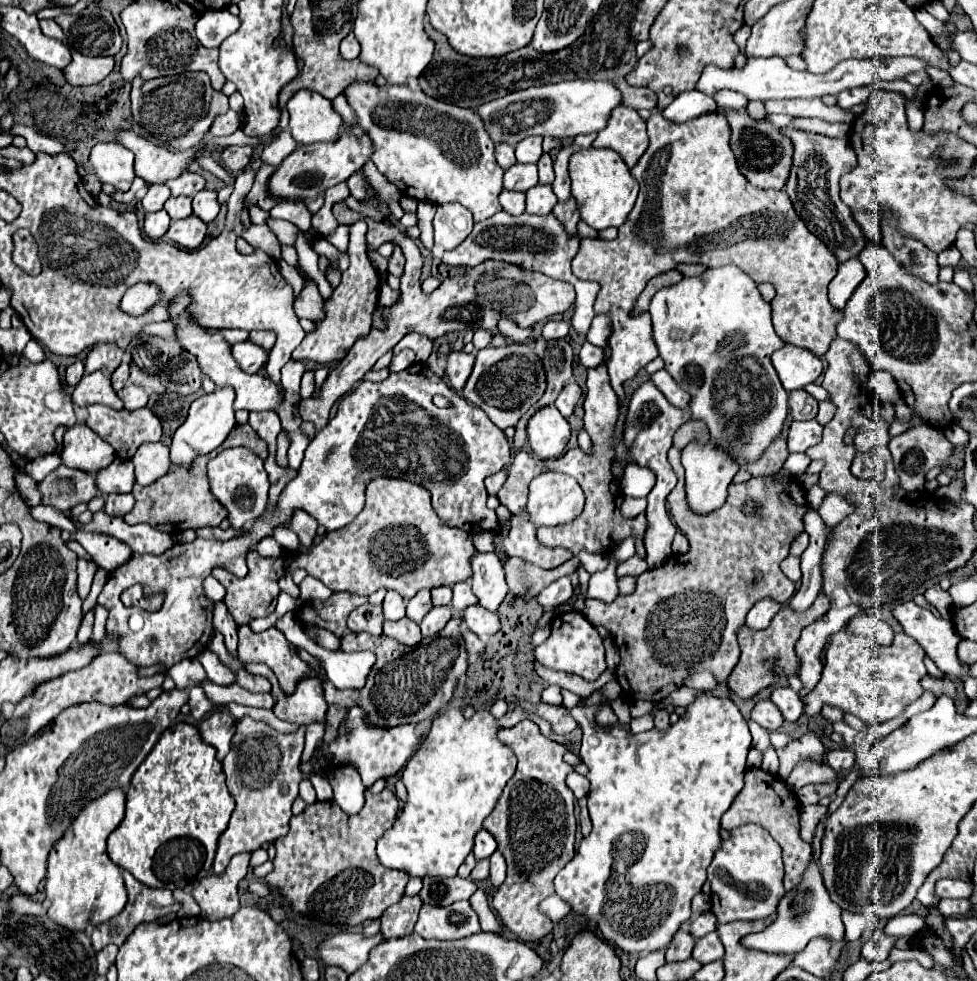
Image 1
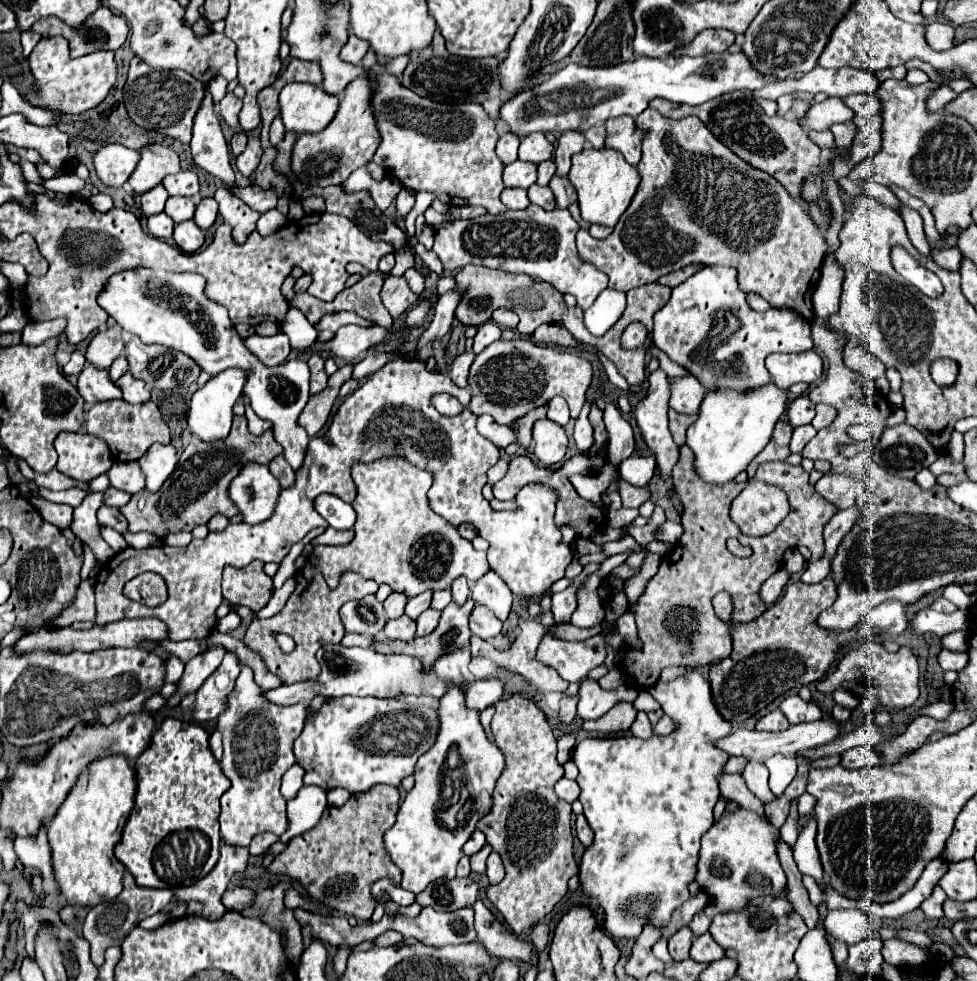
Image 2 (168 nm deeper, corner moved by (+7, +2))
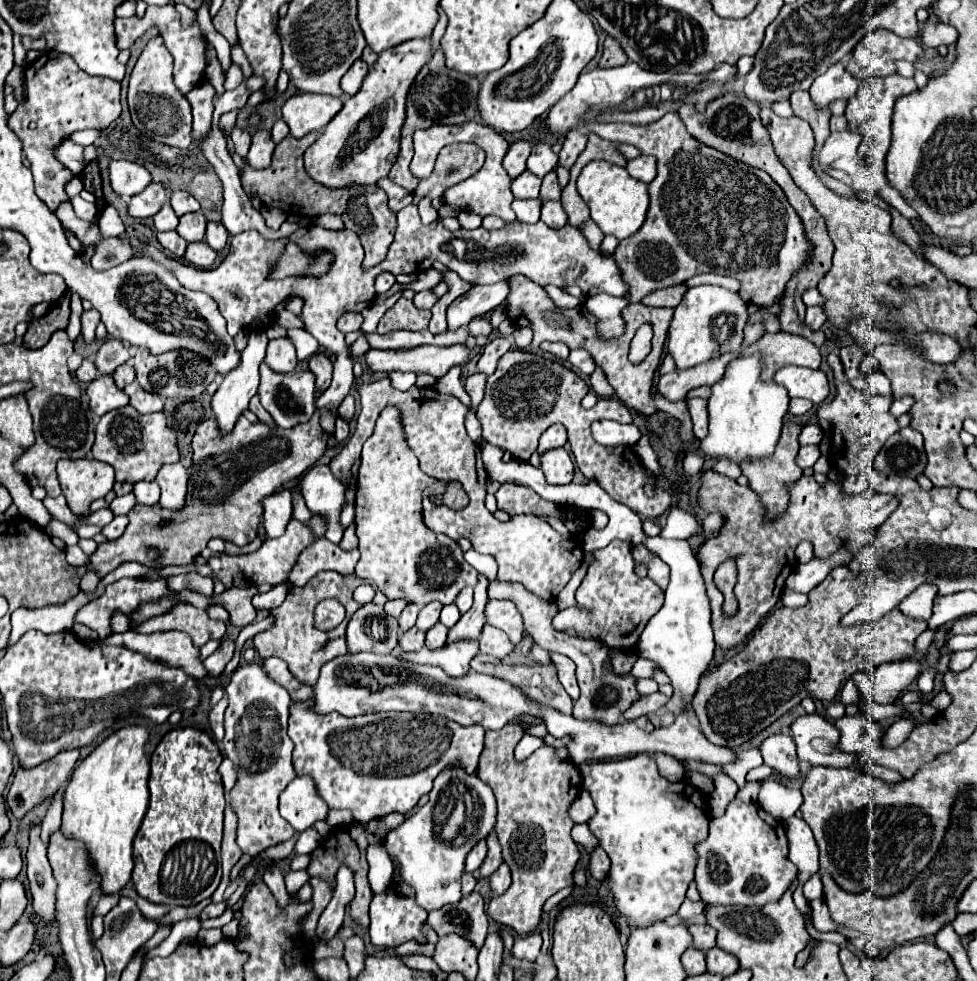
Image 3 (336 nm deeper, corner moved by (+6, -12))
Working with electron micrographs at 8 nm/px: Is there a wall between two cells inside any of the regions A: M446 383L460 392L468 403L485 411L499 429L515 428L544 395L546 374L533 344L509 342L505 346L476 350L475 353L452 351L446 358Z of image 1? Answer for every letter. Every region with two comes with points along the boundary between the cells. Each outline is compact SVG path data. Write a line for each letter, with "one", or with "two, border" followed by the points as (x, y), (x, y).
A: two, border (475, 353), (474, 363), (461, 392)

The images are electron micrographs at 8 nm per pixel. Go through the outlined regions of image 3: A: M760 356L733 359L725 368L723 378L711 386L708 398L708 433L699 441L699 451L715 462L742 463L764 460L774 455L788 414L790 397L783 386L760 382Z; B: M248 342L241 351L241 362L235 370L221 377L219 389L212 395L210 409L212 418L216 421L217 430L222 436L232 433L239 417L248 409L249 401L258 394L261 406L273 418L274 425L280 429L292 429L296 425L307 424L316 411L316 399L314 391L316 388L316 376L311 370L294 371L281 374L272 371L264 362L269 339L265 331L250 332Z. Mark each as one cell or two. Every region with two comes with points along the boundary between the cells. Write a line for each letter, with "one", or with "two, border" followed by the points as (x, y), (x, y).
A: one
B: two, border (263, 361), (259, 365), (258, 393)

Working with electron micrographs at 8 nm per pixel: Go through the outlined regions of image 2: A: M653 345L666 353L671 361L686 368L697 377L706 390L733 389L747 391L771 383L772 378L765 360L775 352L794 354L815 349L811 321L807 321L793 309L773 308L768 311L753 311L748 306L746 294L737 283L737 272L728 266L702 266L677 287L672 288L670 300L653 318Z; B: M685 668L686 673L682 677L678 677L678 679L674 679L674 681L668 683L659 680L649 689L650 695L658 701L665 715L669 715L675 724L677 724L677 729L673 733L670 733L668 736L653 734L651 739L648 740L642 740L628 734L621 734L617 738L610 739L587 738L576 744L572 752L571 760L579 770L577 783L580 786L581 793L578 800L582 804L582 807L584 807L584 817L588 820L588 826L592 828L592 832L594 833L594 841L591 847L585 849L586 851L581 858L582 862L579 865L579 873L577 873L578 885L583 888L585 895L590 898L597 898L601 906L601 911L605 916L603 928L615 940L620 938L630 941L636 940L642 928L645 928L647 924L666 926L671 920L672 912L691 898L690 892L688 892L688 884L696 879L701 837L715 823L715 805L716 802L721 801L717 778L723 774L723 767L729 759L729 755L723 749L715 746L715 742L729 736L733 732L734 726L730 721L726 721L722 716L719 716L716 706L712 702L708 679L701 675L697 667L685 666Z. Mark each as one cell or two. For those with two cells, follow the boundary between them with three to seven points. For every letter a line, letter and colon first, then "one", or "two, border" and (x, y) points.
A: one
B: one

